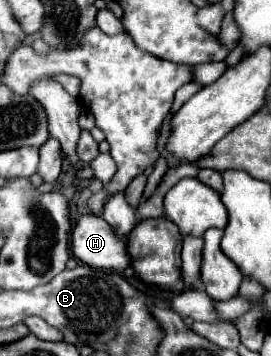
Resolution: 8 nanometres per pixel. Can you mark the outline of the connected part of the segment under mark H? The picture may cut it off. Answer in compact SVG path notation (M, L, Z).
M81 215L73 227L73 255L89 267L95 269L115 269L123 271L129 267L129 253L127 253L127 237L119 237L111 225L103 217L95 215Z

